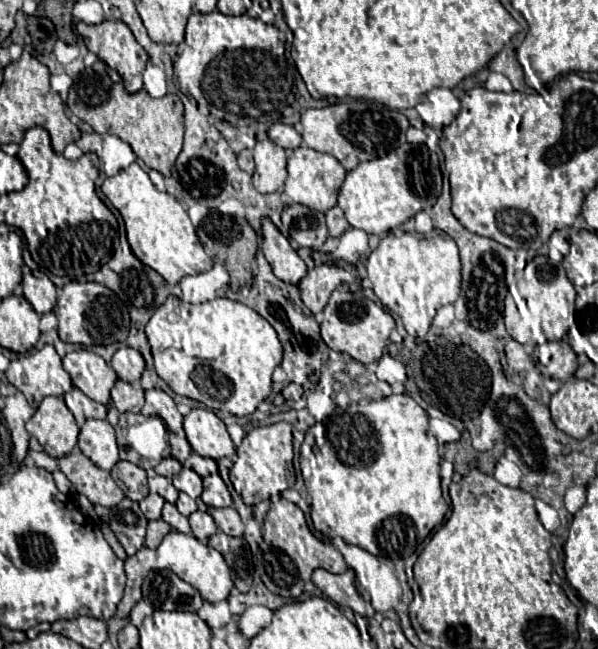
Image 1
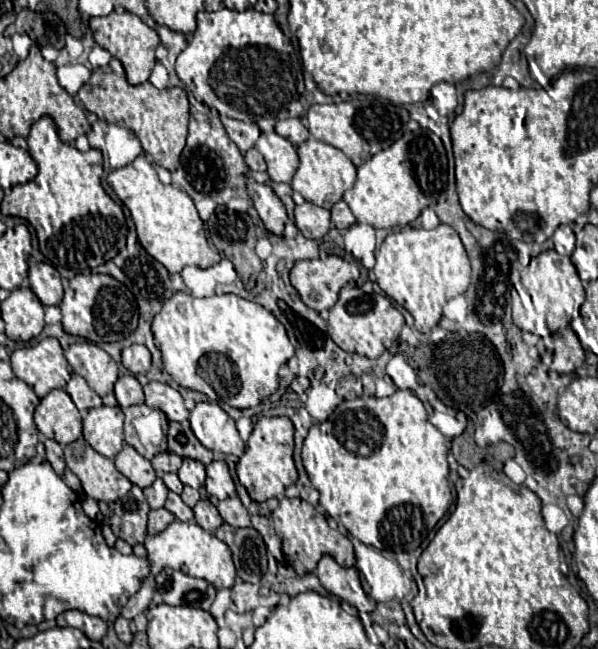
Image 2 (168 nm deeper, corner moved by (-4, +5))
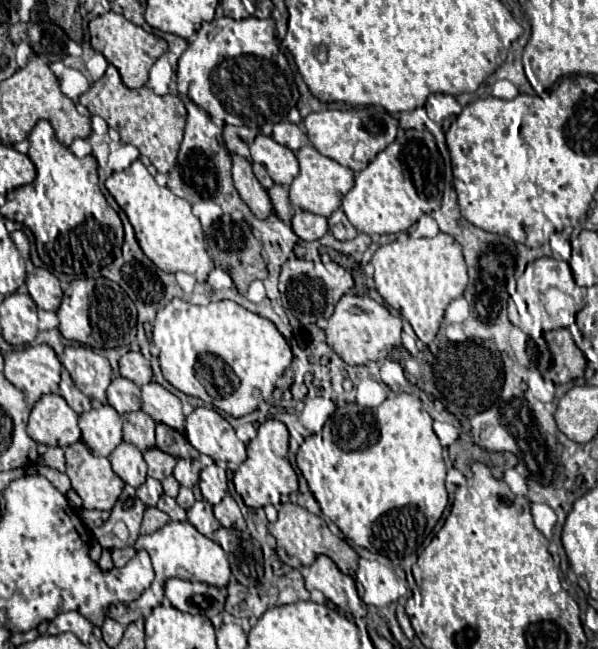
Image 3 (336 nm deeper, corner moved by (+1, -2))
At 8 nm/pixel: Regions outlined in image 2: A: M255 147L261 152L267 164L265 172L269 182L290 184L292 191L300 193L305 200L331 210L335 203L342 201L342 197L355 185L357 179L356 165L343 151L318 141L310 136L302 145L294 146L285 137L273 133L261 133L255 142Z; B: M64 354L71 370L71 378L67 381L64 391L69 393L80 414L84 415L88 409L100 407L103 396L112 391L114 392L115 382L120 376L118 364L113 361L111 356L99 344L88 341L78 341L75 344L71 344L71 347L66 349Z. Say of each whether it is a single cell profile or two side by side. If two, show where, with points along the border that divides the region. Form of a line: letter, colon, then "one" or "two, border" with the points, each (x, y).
A: two, border (296, 146), (295, 150), (299, 162), (290, 183)
B: two, border (71, 371), (76, 372), (101, 397)

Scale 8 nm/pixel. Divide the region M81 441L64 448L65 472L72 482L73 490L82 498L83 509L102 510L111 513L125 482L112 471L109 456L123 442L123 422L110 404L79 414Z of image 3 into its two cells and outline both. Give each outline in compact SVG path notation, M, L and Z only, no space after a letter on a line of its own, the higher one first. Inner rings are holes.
M110 404L79 414L81 442L95 456L109 457L123 442L123 422Z
M81 441L66 446L63 450L65 472L72 482L73 490L82 498L83 509L95 509L111 513L113 506L115 506L125 488L125 482L112 471L109 457L95 456Z

